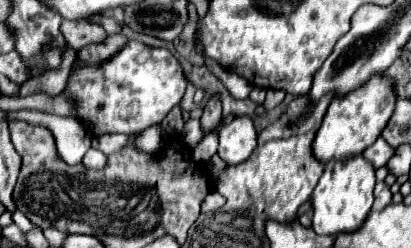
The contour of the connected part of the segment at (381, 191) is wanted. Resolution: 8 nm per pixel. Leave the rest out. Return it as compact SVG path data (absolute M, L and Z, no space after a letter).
M377 182L374 189L374 210L382 210L386 206L386 202L392 200L392 194L390 194L390 188L384 184L384 182Z

